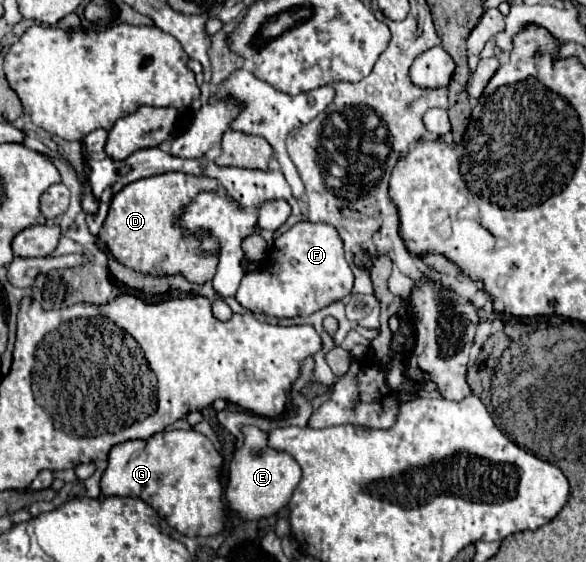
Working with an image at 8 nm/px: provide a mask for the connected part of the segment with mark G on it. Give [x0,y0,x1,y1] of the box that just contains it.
[100,429,229,537]

